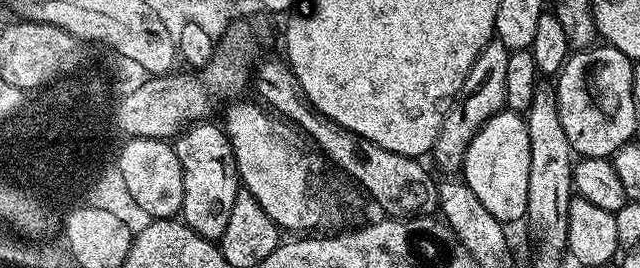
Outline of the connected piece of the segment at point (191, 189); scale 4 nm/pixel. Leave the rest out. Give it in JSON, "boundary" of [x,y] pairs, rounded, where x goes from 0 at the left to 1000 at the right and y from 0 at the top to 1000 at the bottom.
{"boundary":[[[311,459],[297,470],[288,496],[280,496],[270,530],[275,593],[281,593],[281,623],[288,653],[288,743],[284,746],[283,821],[306,877],[339,903],[350,877],[350,847],[356,847],[356,817],[363,802],[363,757],[369,757],[369,728],[375,701],[372,612],[363,563],[363,534],[345,463]]]}

